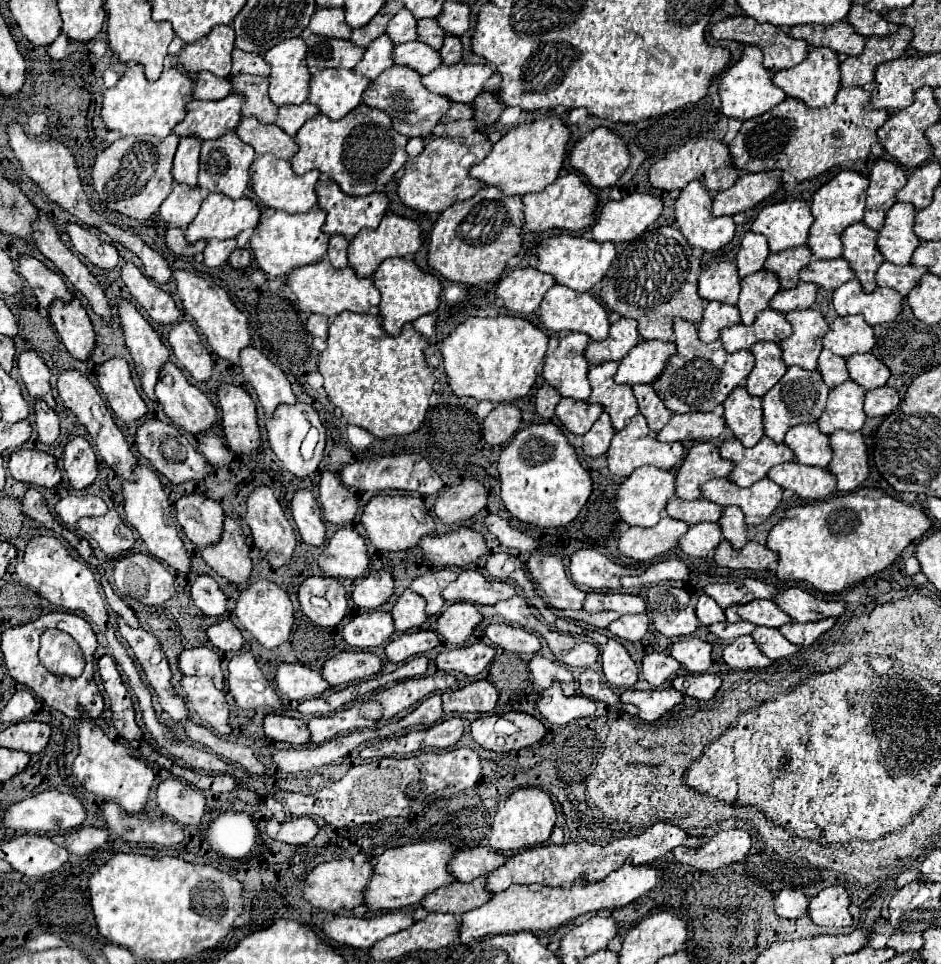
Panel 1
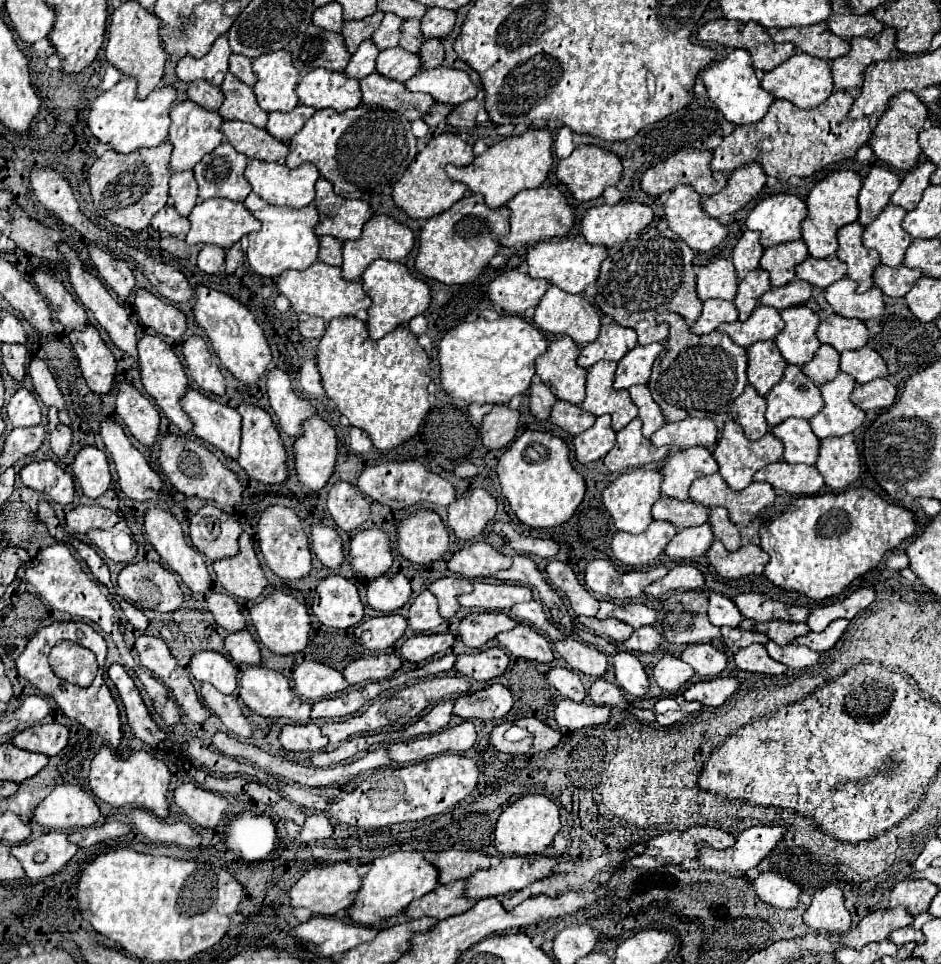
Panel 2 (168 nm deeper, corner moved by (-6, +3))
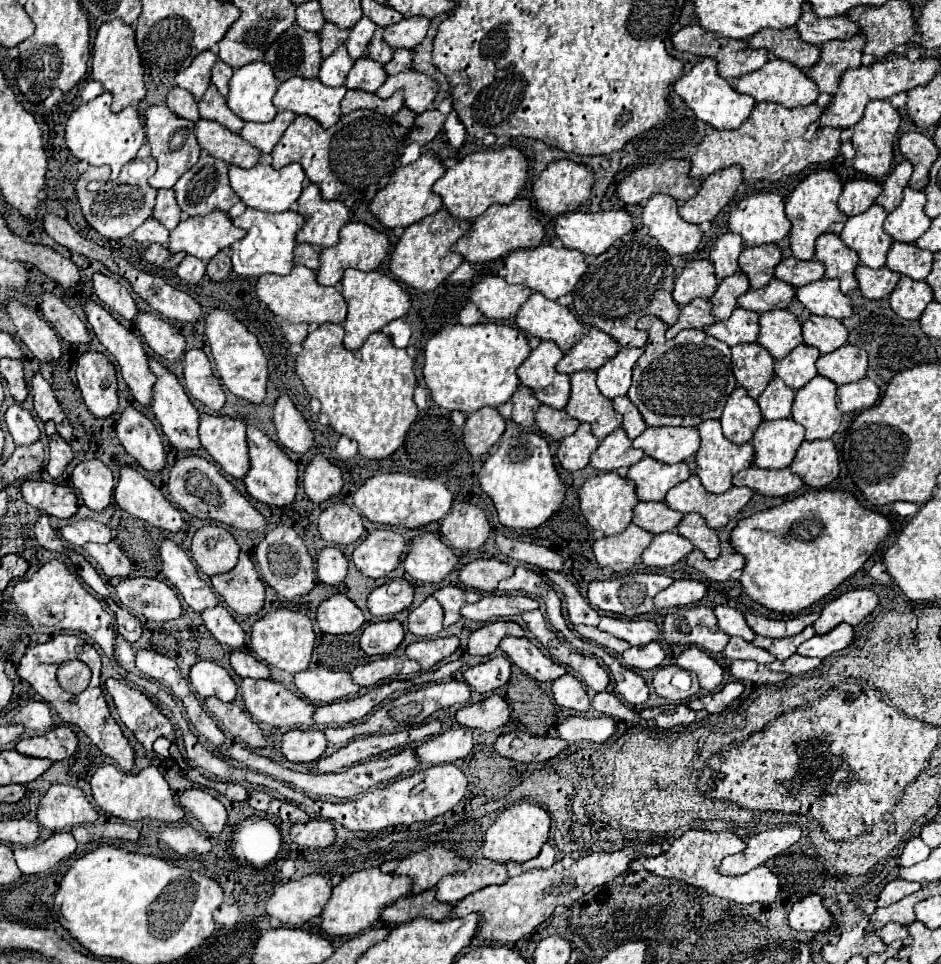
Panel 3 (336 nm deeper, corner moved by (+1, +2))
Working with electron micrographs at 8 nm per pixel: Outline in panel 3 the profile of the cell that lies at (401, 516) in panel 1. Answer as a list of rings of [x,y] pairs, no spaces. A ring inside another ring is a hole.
[[[424,534],[412,540],[410,552],[404,560],[406,572],[420,582],[438,584],[442,582],[450,572],[458,570],[460,558],[440,542],[436,534]]]

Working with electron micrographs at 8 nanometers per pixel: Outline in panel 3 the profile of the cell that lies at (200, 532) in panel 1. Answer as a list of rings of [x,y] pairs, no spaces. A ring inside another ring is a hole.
[[[208,524],[194,534],[190,552],[206,576],[218,576],[238,564],[240,548],[224,526]]]

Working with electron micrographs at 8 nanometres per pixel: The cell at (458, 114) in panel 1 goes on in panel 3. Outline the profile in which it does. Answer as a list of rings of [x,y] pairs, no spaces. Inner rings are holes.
[[[400,108],[392,118],[394,118],[394,122],[396,122],[396,124],[400,124],[400,126],[404,126],[404,128],[408,128],[408,130],[410,130],[410,128],[412,128],[412,124],[414,124],[416,114],[414,114],[414,112],[410,112],[408,108]]]

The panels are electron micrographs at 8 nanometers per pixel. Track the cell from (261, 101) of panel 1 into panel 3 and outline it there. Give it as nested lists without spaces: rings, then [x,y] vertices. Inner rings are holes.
[[[210,86],[206,90],[206,94],[202,96],[202,100],[198,102],[198,110],[200,110],[200,116],[204,120],[214,120],[218,124],[222,124],[224,128],[228,128],[230,132],[238,132],[244,124],[242,118],[238,118],[228,106],[226,106],[226,100],[218,94],[218,90],[214,86]]]

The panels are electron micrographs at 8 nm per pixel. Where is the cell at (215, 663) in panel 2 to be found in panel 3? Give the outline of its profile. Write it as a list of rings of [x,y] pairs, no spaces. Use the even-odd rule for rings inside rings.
[[[196,662],[190,672],[192,686],[200,698],[216,696],[224,702],[232,702],[236,698],[236,684],[230,674],[218,666],[216,662]]]

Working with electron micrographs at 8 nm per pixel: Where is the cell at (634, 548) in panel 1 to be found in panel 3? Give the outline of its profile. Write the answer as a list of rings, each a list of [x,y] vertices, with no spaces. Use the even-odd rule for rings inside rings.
[[[630,524],[622,534],[600,538],[592,544],[596,562],[602,568],[610,568],[612,572],[628,570],[640,560],[642,552],[650,544],[652,534],[638,528],[636,524]]]

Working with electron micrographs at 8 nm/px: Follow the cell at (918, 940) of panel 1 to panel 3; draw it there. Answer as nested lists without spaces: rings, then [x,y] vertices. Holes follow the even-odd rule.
[[[894,922],[882,926],[882,928],[878,930],[878,936],[882,938],[882,942],[884,942],[886,946],[888,946],[890,942],[894,942],[894,940],[902,940],[904,944],[910,944],[910,942],[912,942],[906,926],[898,926],[898,924],[894,924]]]

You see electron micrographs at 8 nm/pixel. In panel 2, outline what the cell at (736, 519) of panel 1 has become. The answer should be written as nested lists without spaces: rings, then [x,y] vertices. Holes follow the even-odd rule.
[[[715,507],[711,511],[709,523],[713,525],[715,537],[727,547],[727,551],[737,551],[741,547],[739,527],[729,519],[729,513],[725,511],[725,507]]]

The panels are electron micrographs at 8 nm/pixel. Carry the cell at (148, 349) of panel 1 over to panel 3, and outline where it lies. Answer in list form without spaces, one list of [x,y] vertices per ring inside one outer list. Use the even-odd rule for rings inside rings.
[[[150,358],[150,370],[156,374],[158,382],[154,386],[154,404],[152,404],[152,412],[156,416],[156,420],[160,422],[162,426],[162,432],[164,436],[168,438],[168,442],[176,448],[176,450],[182,450],[182,452],[192,452],[192,450],[198,450],[202,444],[200,444],[200,438],[198,438],[198,424],[200,424],[200,414],[198,410],[192,406],[190,398],[186,396],[184,388],[180,386],[178,378],[168,372],[156,358]]]

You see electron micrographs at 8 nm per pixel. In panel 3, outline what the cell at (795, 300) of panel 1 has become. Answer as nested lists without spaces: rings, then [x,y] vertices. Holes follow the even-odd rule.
[[[770,280],[770,284],[766,284],[764,288],[748,288],[740,298],[738,298],[738,306],[746,308],[746,310],[754,310],[758,314],[764,314],[768,310],[776,310],[776,308],[788,308],[788,304],[794,298],[794,286],[780,282],[780,280]]]

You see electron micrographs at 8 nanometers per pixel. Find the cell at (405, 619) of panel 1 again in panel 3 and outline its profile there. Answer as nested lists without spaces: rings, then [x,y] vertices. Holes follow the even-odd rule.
[[[428,596],[418,608],[414,608],[408,616],[408,630],[416,636],[436,636],[442,632],[442,620],[444,612],[438,600]]]

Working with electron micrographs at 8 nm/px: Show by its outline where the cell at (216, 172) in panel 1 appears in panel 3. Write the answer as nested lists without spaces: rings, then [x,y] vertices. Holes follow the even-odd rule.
[[[202,152],[202,156],[198,158],[198,164],[194,164],[194,168],[190,168],[190,172],[186,172],[182,176],[182,180],[178,180],[178,184],[174,186],[174,194],[176,194],[176,202],[182,210],[182,220],[192,218],[192,216],[206,216],[214,210],[228,212],[240,200],[234,194],[234,190],[230,188],[228,164],[218,158],[212,158],[206,152]]]

